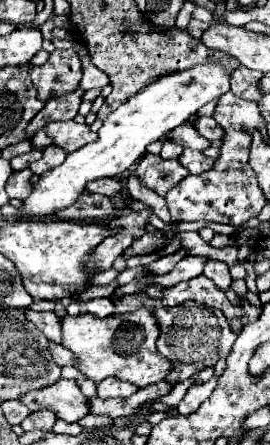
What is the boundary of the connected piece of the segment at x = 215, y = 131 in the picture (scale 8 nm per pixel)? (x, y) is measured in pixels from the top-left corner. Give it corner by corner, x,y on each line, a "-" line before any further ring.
206,116
198,118
196,130
198,130
206,140
210,140
210,142
212,142
212,140
222,140
222,138
224,138
224,130
222,130
222,126
216,124
214,118
206,118

